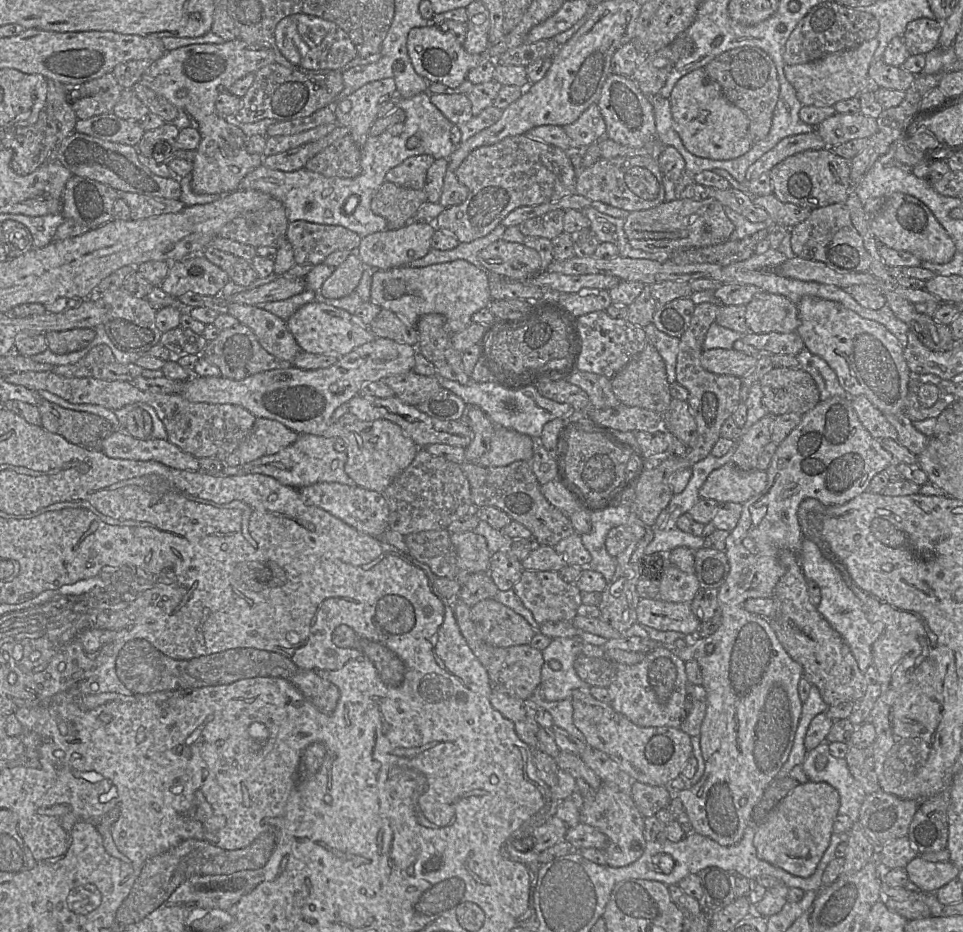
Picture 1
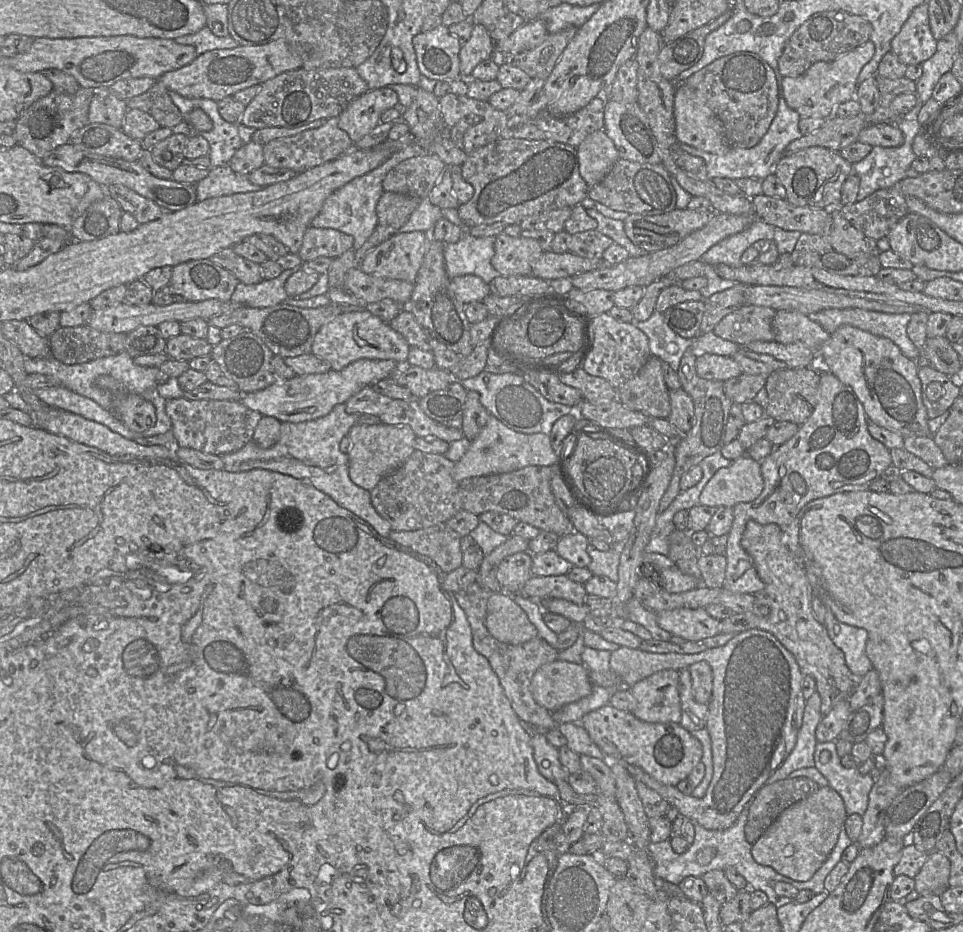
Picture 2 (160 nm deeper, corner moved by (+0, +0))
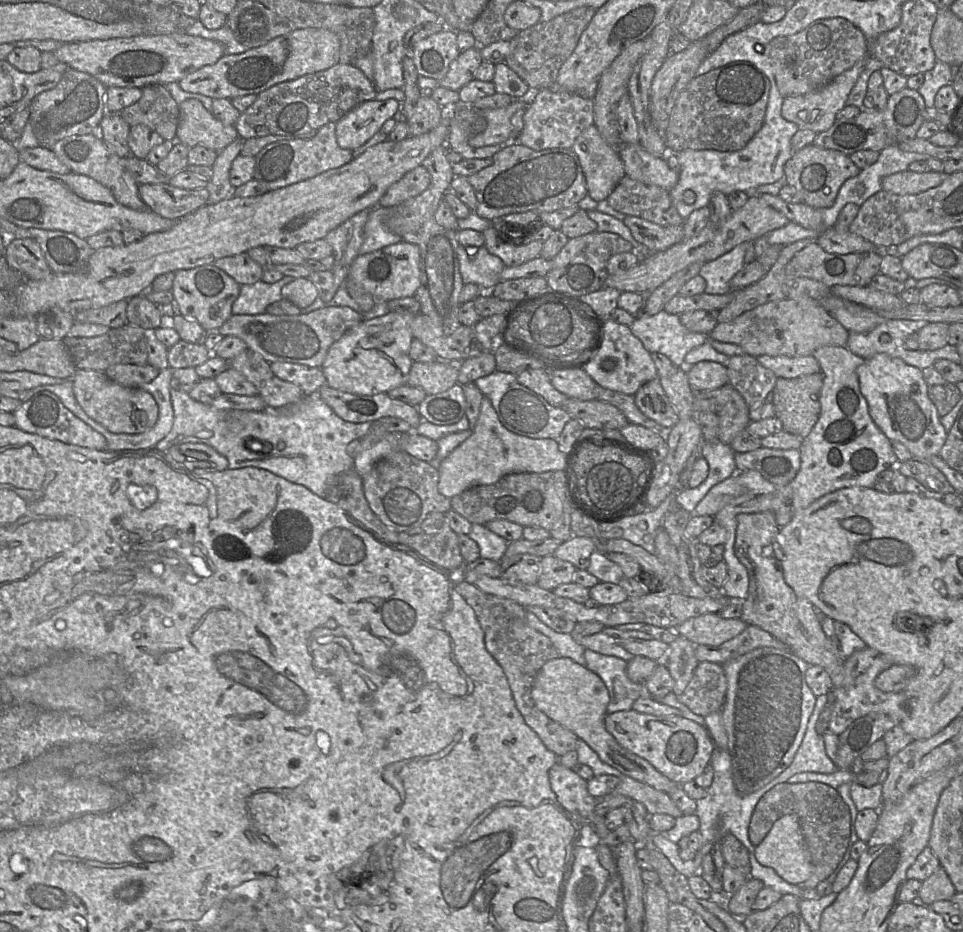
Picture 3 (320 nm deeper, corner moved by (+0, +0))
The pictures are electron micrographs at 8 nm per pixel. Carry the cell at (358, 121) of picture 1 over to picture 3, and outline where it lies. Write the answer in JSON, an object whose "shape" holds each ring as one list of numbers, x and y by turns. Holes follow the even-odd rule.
{"shape":[[374,99,359,104,336,123,338,145,351,151,359,148,399,111,400,103,395,99]]}

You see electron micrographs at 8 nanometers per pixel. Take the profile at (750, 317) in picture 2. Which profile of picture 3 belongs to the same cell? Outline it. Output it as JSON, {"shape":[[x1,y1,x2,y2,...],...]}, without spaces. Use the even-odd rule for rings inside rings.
{"shape":[[811,297,772,301,749,310,735,319,718,323,709,337,723,343,738,345,744,354,800,357,810,356,822,346,845,347,849,332]]}

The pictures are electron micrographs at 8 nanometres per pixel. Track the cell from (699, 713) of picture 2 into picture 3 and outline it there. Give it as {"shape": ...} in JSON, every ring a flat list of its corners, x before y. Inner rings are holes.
{"shape":[[677,636,669,644,667,657,659,663,664,663,674,680,673,693,678,696,683,693,693,676,699,661,695,656,695,647,688,639]]}

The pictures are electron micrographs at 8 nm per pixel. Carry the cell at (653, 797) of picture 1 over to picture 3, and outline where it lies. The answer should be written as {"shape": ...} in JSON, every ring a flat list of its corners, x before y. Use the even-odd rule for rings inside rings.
{"shape":[[621,776,620,782,610,795,624,795,642,803,649,815,667,814,675,819,683,815,671,800,668,793,656,790,629,776]]}

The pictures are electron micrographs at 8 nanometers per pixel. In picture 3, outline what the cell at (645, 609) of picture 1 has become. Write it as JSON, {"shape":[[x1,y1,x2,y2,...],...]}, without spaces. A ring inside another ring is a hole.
{"shape":[[703,614,686,620,674,628,674,632,696,646,718,646,739,635,747,626,740,618,724,619,718,614]]}

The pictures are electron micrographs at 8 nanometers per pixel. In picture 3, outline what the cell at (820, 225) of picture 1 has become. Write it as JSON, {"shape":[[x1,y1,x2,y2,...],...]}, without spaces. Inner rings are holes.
{"shape":[[816,242,799,251,786,266,788,277,806,277,825,284,831,288,841,286,868,286,873,277,880,273,882,257,875,251,851,253,846,255,830,254,824,251]]}

